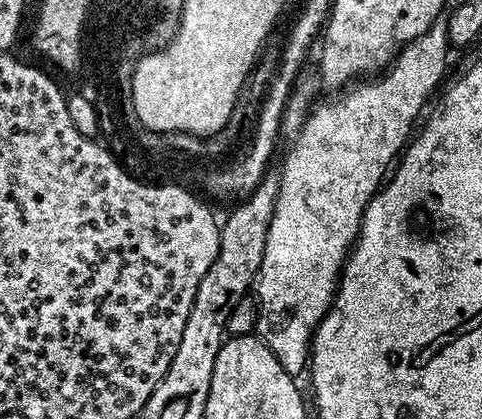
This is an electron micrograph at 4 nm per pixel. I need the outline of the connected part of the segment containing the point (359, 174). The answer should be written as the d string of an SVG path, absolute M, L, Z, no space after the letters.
M438 20L425 34L412 42L404 43L400 53L392 59L392 65L379 76L357 81L343 92L332 96L329 102L321 101L308 115L302 132L295 135L293 142L296 143L289 148L288 155L284 158L284 167L279 167L278 170L278 198L266 232L262 264L254 283L254 333L268 345L274 356L278 356L278 364L282 364L287 374L300 376L303 370L305 373L309 369L312 336L316 333L318 323L332 307L340 271L350 253L350 247L360 233L364 209L385 181L390 167L407 147L424 101L432 93L437 93L436 85L443 80L444 73L448 70L448 53L448 28L443 21Z

